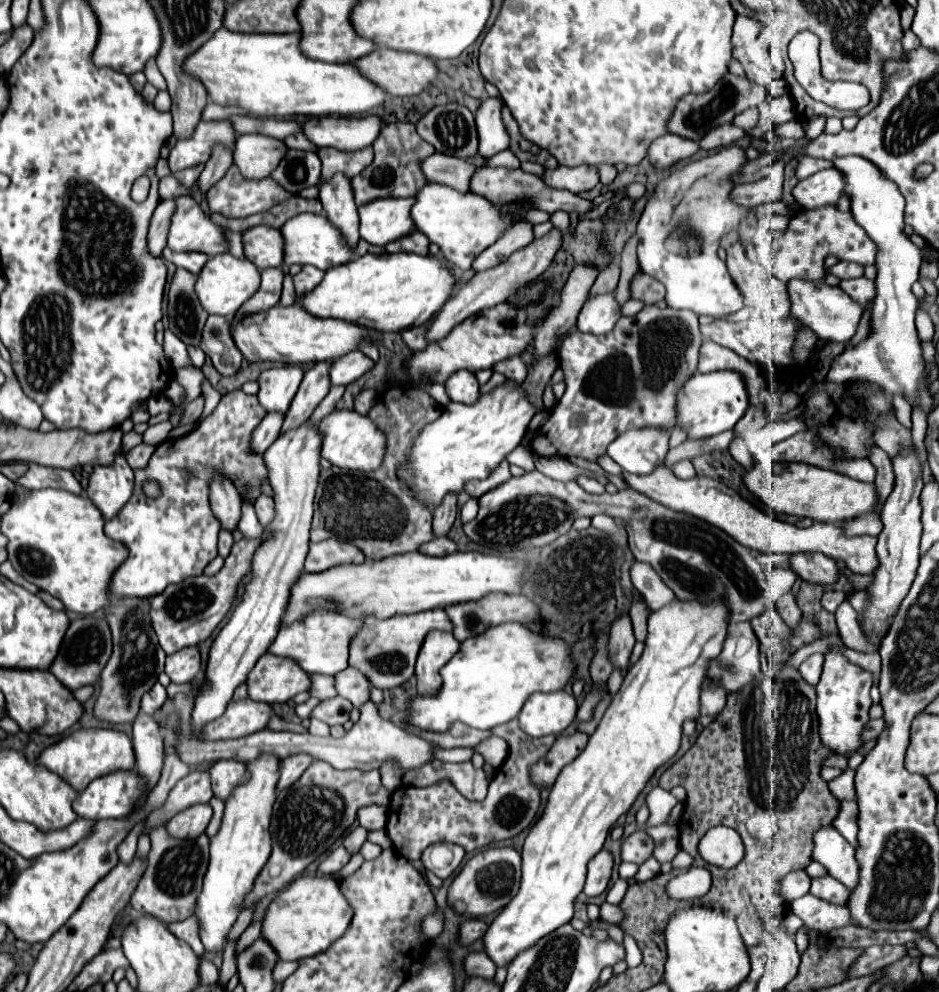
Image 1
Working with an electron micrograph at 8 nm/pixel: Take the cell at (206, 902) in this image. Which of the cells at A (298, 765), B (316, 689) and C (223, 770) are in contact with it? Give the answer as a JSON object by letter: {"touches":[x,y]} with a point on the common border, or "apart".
{"A":{"touches":[276,775]},"B":"apart","C":{"touches":[242,785]}}

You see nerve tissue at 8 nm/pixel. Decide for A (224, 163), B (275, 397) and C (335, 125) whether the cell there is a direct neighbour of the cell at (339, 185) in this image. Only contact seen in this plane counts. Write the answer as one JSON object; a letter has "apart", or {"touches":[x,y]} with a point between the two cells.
{"A":"apart","B":"apart","C":"apart"}

